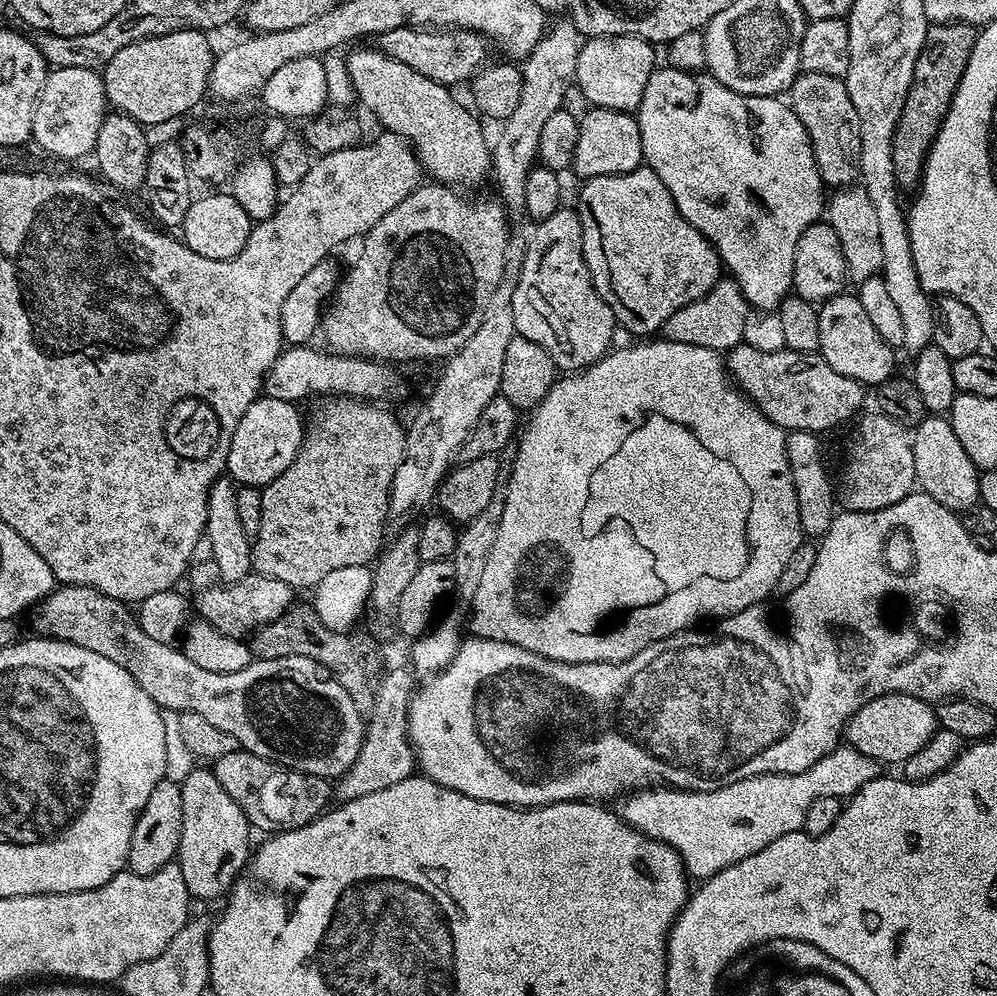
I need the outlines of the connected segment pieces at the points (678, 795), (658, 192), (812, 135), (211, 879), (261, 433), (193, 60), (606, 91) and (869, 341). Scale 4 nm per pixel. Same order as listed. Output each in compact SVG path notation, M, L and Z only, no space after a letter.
M838 746L814 762L810 770L802 770L793 776L751 776L709 792L684 792L681 788L667 786L641 788L627 797L629 800L618 808L618 812L632 828L676 849L689 877L696 879L697 876L697 881L703 882L726 870L726 866L734 866L734 862L742 862L742 858L750 858L750 854L758 854L758 850L770 846L774 838L801 831L806 810L810 810L810 802L814 802L814 798L850 797L881 772L881 765L866 754Z
M641 166L635 168L633 172L627 172L626 174L589 176L581 184L584 185L580 188L578 211L580 221L582 222L582 250L586 258L586 266L590 270L590 278L598 290L598 294L610 306L610 310L616 316L616 323L621 329L629 328L636 335L636 338L644 338L649 334L659 333L666 321L670 318L670 314L674 314L674 310L682 310L682 306L686 306L690 302L702 298L715 286L717 280L721 279L722 265L720 256L717 254L715 248L713 248L712 243L698 229L690 226L690 222L686 222L686 218L682 218L682 214L670 194L670 190L666 190L666 186L662 186L662 178L658 178L658 174L654 174L651 168Z
M801 71L791 86L790 103L794 114L798 114L802 126L806 126L806 134L814 150L814 162L818 166L818 174L825 186L832 190L839 190L855 185L860 175L862 134L858 122L858 110L854 110L854 102L850 102L847 83L839 76Z
M196 766L185 780L182 780L182 838L180 839L180 851L178 863L182 870L182 878L186 878L186 886L193 897L200 900L216 900L225 895L235 885L236 879L244 871L244 865L250 859L250 847L248 848L248 832L250 825L248 815L222 790L222 782L218 782L215 771L208 766Z
M261 395L246 410L246 414L242 414L230 442L226 469L227 475L237 485L263 489L264 485L274 482L274 478L278 478L290 462L294 462L306 435L305 417L303 420L296 408L299 407L291 400L275 400Z
M178 30L170 34L162 34L158 38L146 38L142 42L130 42L123 50L118 50L114 58L105 64L102 69L104 78L104 94L107 103L117 112L134 118L138 123L151 126L151 124L168 124L179 116L184 116L200 99L204 92L209 91L208 79L212 73L214 51L209 33L198 30Z
M594 36L580 45L575 87L593 108L635 113L642 102L646 82L657 67L657 49L637 36Z
M841 294L823 301L818 311L819 354L831 368L838 370L838 374L854 378L865 386L878 386L894 375L897 371L897 353L889 344L882 342L882 337L878 334L878 330L874 330L866 310L862 310L859 298L854 294Z

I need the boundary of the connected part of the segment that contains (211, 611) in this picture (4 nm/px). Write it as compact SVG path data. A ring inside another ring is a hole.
M251 572L234 584L216 585L197 593L194 606L203 621L222 634L238 639L249 637L256 629L276 620L294 602L294 590L288 584L268 575Z

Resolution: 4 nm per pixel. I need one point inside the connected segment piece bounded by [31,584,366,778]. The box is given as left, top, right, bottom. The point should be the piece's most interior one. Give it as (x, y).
(291, 710)

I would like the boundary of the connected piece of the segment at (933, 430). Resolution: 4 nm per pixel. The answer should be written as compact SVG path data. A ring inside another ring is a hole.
M940 414L925 415L924 420L910 437L919 491L925 492L930 498L934 498L934 502L946 506L957 514L963 514L968 509L977 507L980 498L978 494L980 472L974 466L974 462L970 462L962 442L958 442L958 434L954 434L951 419Z

